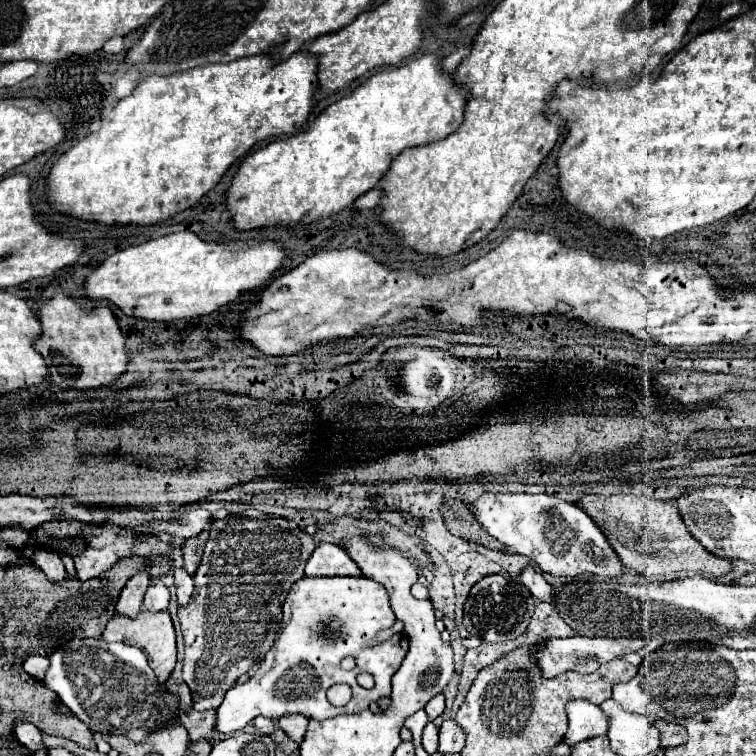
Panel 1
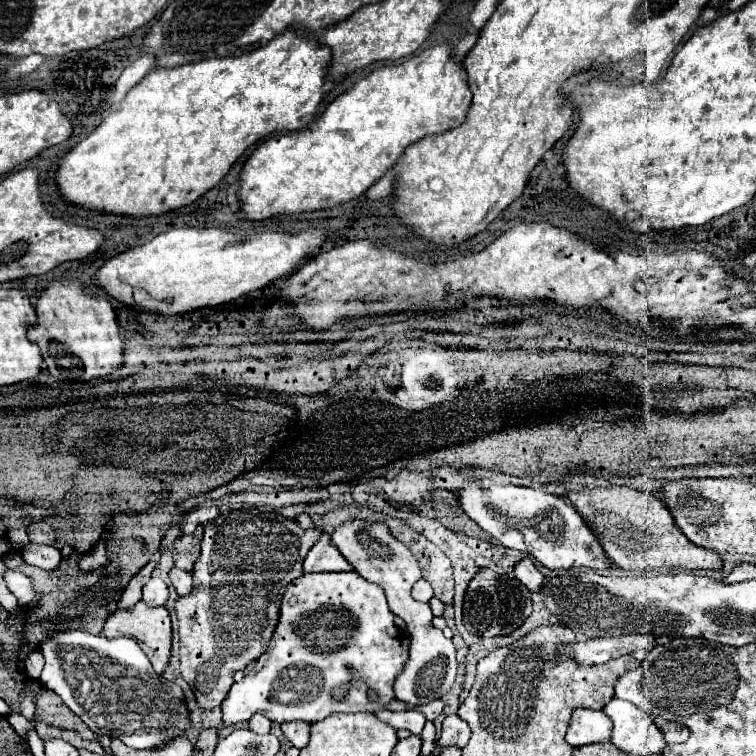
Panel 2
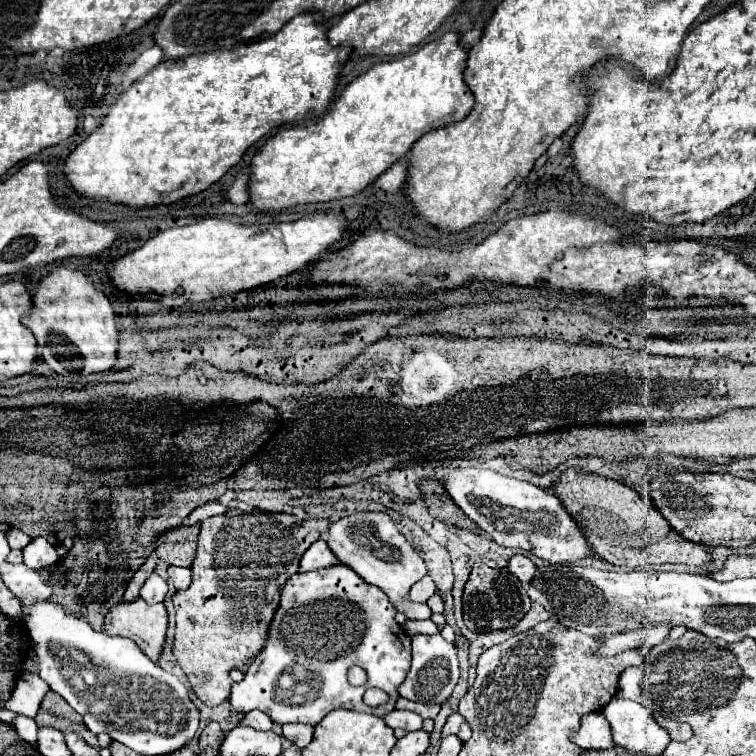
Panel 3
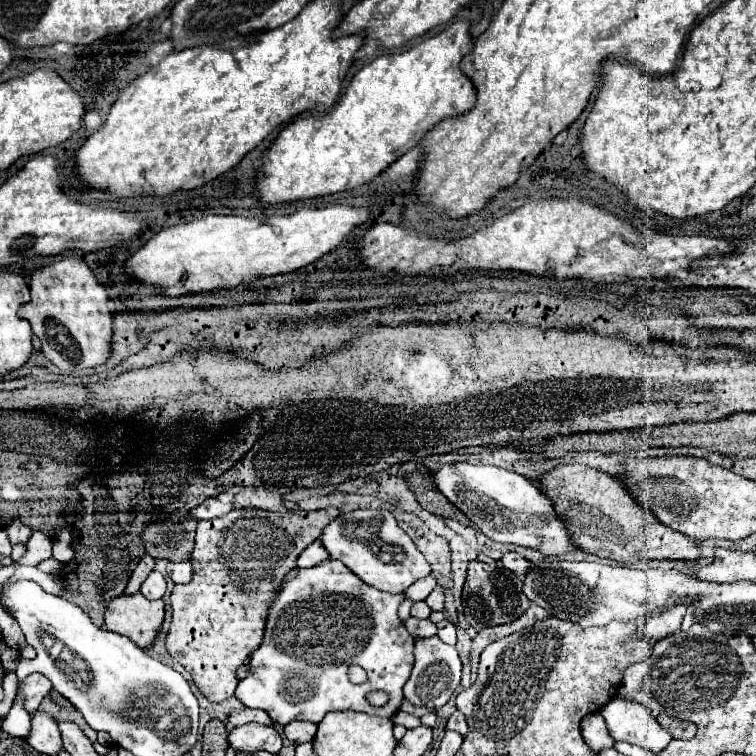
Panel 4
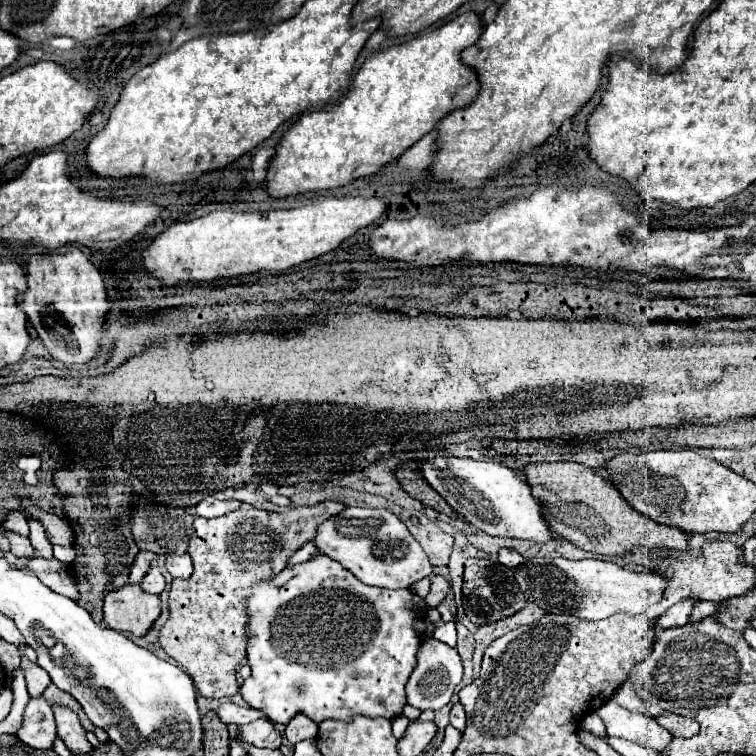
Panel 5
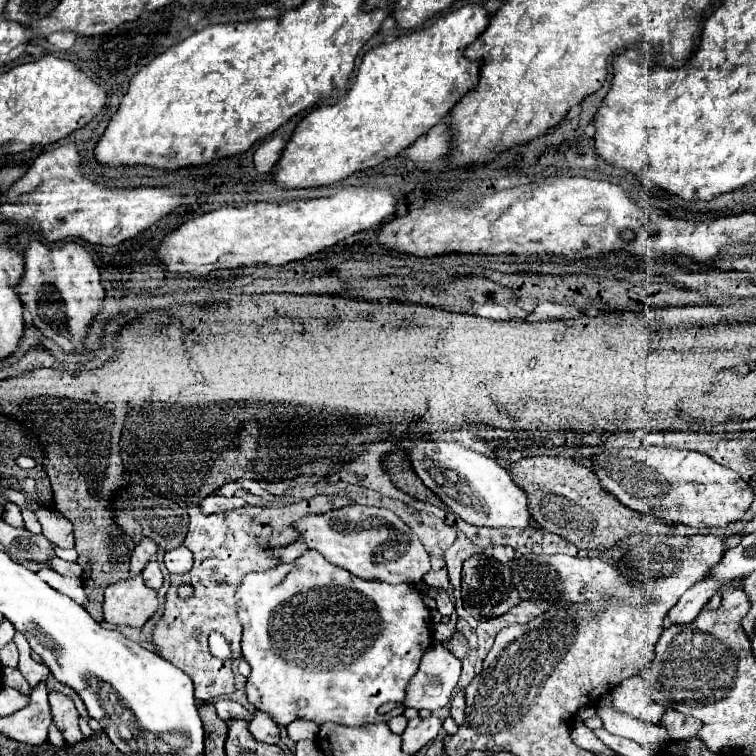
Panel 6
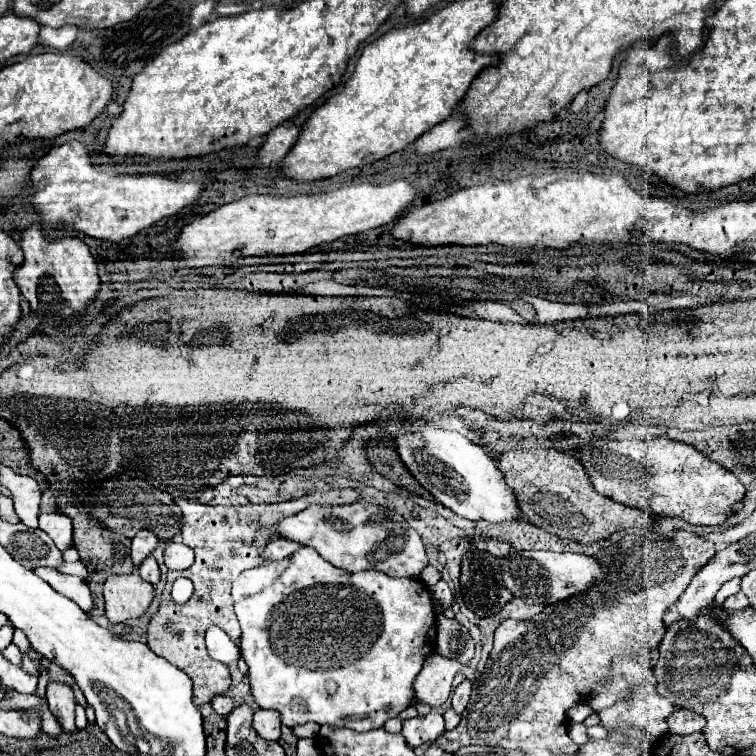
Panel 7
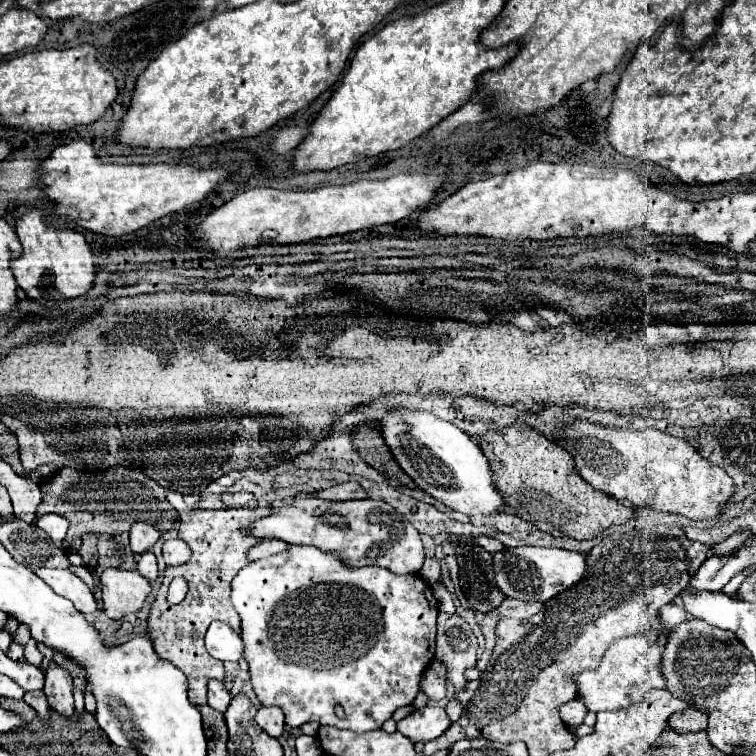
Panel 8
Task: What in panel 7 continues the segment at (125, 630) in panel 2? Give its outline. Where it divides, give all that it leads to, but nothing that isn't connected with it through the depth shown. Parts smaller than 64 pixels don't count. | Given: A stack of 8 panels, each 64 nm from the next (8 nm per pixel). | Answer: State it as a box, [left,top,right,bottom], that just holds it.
[104,572,154,624]

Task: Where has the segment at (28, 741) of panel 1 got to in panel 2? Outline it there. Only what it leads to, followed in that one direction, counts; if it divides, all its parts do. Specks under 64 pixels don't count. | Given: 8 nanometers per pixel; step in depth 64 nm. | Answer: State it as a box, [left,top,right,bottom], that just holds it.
[4,712,34,738]

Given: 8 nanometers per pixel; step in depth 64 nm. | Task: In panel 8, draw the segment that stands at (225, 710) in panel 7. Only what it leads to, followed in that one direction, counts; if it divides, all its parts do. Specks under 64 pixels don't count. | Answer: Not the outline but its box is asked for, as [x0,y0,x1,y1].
[208,680,232,712]

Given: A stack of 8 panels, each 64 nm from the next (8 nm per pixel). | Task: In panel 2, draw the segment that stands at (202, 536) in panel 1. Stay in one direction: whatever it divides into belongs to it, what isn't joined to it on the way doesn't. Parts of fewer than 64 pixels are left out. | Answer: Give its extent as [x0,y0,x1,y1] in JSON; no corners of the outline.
[170,526,204,570]

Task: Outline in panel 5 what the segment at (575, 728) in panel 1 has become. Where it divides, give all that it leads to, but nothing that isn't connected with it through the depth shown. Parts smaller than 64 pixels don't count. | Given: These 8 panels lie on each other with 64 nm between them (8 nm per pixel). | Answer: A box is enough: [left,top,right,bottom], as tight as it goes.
[582,712,606,736]

